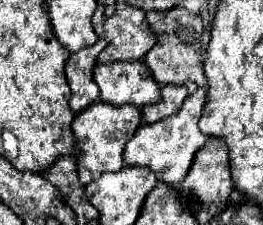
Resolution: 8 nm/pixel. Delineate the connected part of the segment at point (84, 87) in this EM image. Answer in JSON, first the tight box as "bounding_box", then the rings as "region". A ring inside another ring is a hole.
{"bounding_box":[65,39,107,113],"region":[[[99,39],[95,45],[85,47],[77,53],[71,53],[65,65],[65,73],[67,73],[67,81],[71,87],[71,109],[75,113],[83,111],[85,107],[89,107],[93,101],[99,99],[99,89],[97,83],[93,81],[93,69],[97,65],[97,55],[105,49],[107,41]]]}

